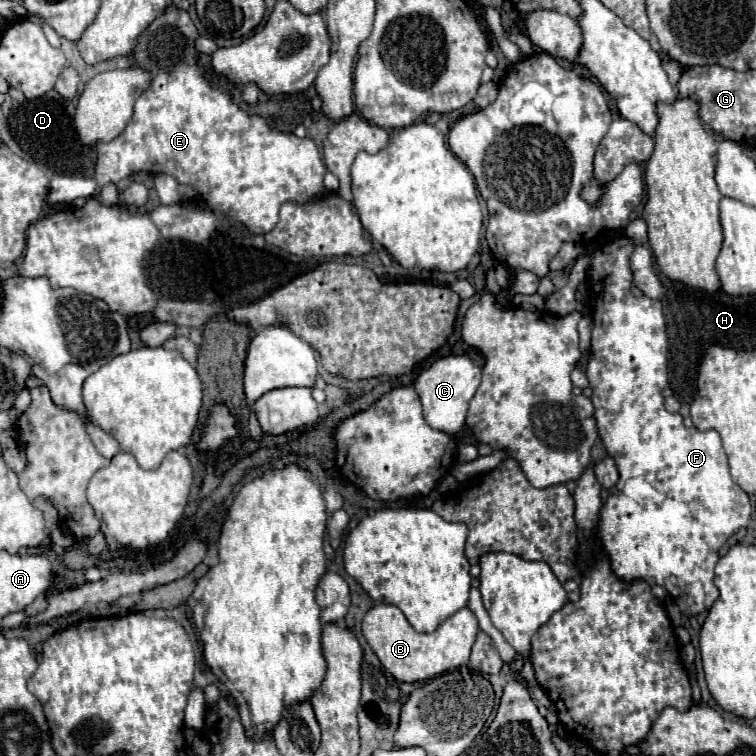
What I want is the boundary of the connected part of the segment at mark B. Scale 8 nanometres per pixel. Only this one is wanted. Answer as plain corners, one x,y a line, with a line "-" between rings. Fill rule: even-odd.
376,604
362,620
362,636
382,666
400,682
418,682
467,665
478,634
478,620
470,608
446,618
434,632
416,632
406,616
392,604

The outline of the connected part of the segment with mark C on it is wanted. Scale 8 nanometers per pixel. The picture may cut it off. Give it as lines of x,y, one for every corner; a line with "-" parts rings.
446,356
436,360
430,368
426,368
414,382
414,388
422,400
426,422
432,428
446,434
460,432
466,420
468,404
480,386
480,376
482,370
468,356

